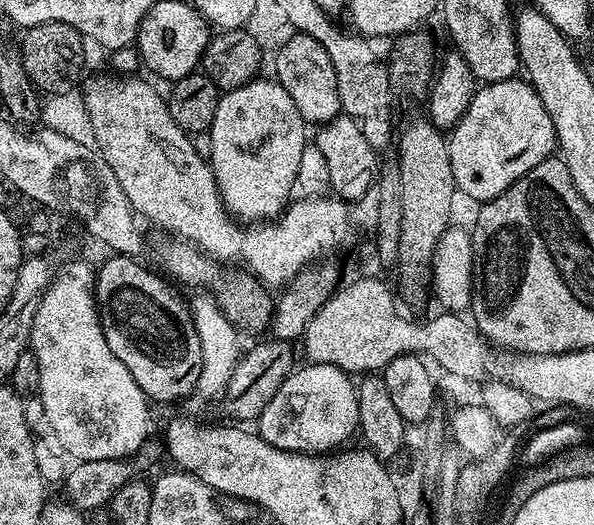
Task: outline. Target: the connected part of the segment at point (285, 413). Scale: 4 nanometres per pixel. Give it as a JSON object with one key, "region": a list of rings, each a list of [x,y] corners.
{"region":[[[305,364],[294,369],[292,374],[288,374],[275,396],[263,408],[263,412],[255,419],[256,433],[261,435],[267,444],[275,448],[290,450],[296,454],[319,454],[336,451],[344,447],[345,442],[352,434],[358,433],[359,427],[359,404],[357,403],[357,386],[354,379],[346,374],[344,370],[335,368],[331,364]]]}

